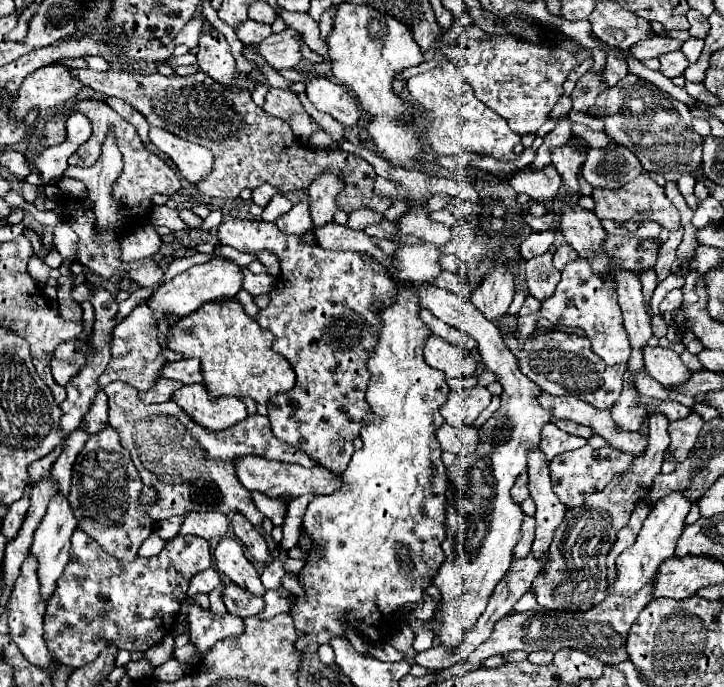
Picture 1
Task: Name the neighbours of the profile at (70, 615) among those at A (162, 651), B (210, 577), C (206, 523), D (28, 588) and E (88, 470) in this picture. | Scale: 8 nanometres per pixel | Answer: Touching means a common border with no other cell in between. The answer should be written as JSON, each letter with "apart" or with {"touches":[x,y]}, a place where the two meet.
{"A":{"touches":[158,643]},"B":{"touches":[195,575]},"C":{"touches":[194,534]},"D":{"touches":[43,630]},"E":{"touches":[103,549]}}

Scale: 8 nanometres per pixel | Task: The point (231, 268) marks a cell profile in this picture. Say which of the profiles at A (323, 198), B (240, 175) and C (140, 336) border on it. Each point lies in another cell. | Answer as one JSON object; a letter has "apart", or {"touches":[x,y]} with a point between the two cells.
{"A":"apart","B":"apart","C":{"touches":[152,312]}}

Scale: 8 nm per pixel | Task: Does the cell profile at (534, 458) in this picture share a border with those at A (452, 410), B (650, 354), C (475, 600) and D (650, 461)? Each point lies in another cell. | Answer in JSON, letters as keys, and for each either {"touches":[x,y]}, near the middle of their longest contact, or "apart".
{"A":"apart","B":"apart","C":{"touches":[527,455]},"D":{"touches":[552,541]}}

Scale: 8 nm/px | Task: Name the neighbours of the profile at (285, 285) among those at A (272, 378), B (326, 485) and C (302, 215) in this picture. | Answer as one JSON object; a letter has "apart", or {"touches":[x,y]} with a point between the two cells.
{"A":{"touches":[283,356]},"B":{"touches":[328,469]},"C":{"touches":[287,232]}}

